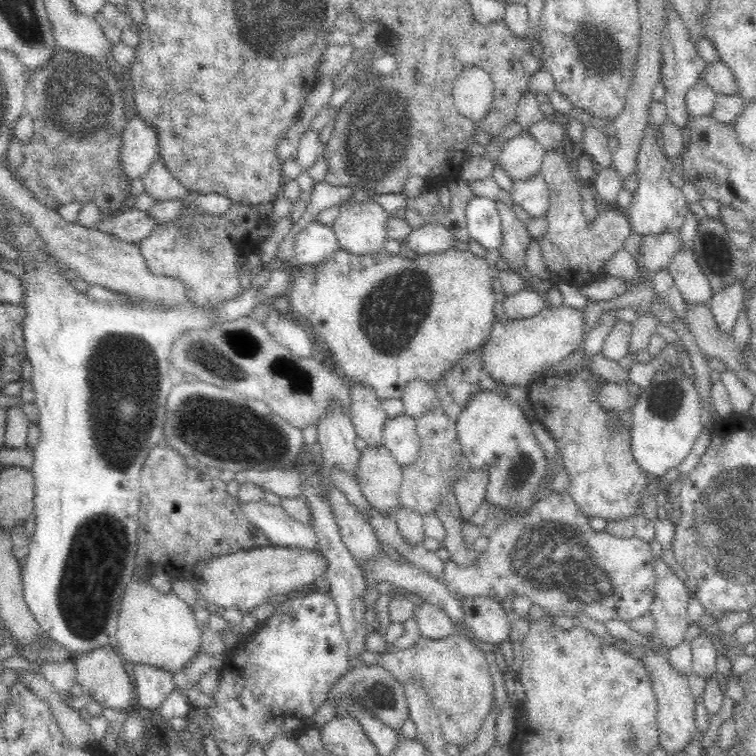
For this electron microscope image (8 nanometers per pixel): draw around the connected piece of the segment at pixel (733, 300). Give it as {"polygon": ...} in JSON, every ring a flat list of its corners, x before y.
{"polygon":[[739,281,730,287,725,287,717,294,713,294,711,301,708,303,713,320,718,326,718,331,728,335,728,337,733,337,734,328,739,322,745,281]]}

